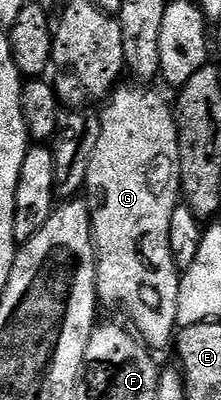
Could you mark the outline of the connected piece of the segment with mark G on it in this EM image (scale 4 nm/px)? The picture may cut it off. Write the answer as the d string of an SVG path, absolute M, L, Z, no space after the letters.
M119 85L101 107L100 141L96 144L96 152L92 152L92 164L88 164L84 201L90 209L90 230L94 234L94 253L98 260L98 301L103 307L119 302L134 317L133 329L137 337L147 347L158 351L169 346L171 349L179 329L182 274L174 263L174 253L170 248L170 221L172 212L180 204L182 189L178 126L174 123L171 103L166 103L156 91L150 90L154 88L129 85Z

